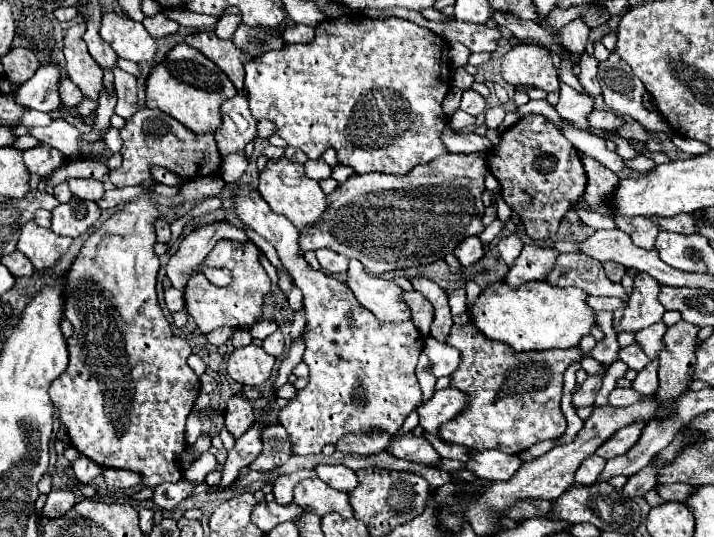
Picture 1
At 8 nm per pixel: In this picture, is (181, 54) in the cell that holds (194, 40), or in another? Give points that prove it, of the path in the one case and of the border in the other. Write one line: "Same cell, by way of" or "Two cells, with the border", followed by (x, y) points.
Two cells, with the border (185, 41), (189, 46), (199, 50), (201, 54), (212, 60), (233, 81), (238, 93)

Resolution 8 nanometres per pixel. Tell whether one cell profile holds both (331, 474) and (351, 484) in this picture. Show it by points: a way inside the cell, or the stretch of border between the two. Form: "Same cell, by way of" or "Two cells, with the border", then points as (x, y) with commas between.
Same cell, by way of (341, 482)

